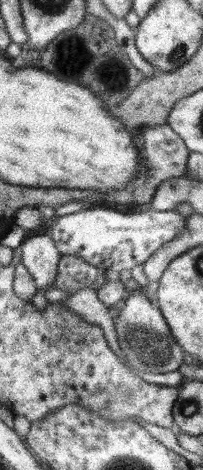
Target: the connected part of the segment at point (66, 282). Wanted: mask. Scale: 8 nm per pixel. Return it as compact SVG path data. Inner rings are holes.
M62 255L52 288L68 290L70 294L74 294L76 291L90 286L90 284L94 286L94 290L98 291L106 282L108 282L108 278L104 270L86 263L80 257Z

